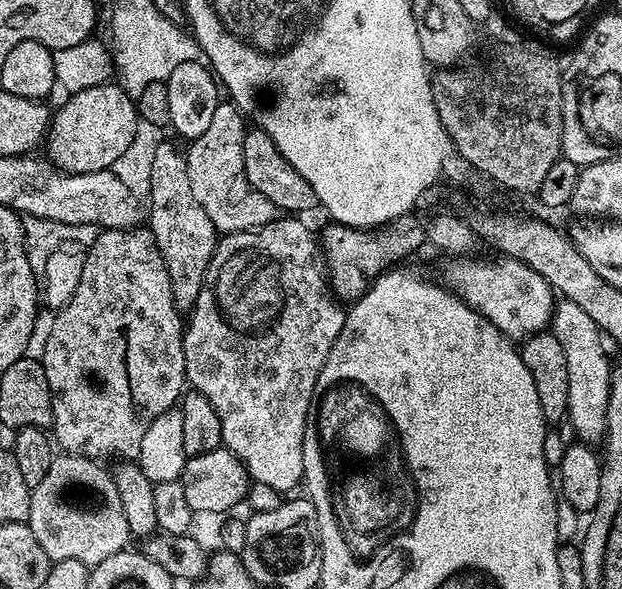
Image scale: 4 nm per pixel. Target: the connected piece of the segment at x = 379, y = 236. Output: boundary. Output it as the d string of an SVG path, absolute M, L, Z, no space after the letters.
M333 222L327 225L320 232L320 251L328 269L328 283L339 301L353 302L368 291L375 276L398 264L394 259L394 228L367 230Z

